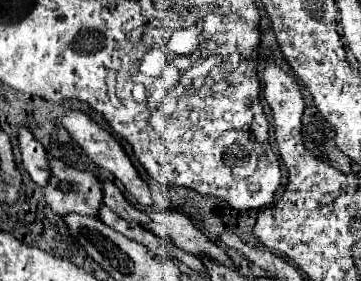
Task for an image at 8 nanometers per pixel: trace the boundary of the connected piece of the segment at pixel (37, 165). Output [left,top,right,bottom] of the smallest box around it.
[17,126,49,186]

